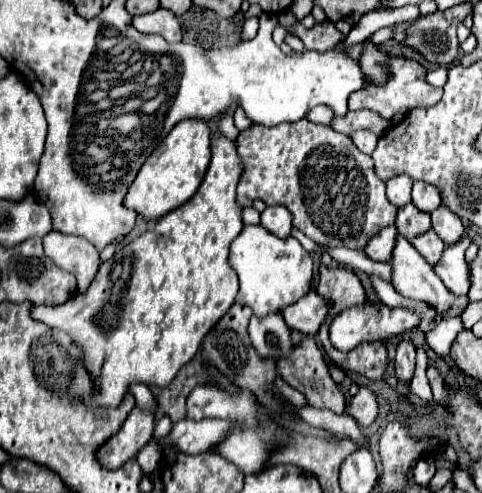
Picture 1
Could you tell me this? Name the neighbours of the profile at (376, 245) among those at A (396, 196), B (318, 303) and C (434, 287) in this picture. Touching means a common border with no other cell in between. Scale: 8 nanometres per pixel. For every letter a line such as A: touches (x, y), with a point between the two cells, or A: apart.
A: apart
B: apart
C: touches (393, 248)

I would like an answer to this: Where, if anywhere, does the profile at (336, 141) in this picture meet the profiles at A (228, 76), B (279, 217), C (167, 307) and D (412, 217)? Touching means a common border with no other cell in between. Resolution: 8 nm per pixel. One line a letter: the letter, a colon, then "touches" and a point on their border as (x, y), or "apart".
A: touches (279, 123)
B: touches (287, 209)
C: touches (239, 176)
D: touches (396, 216)

